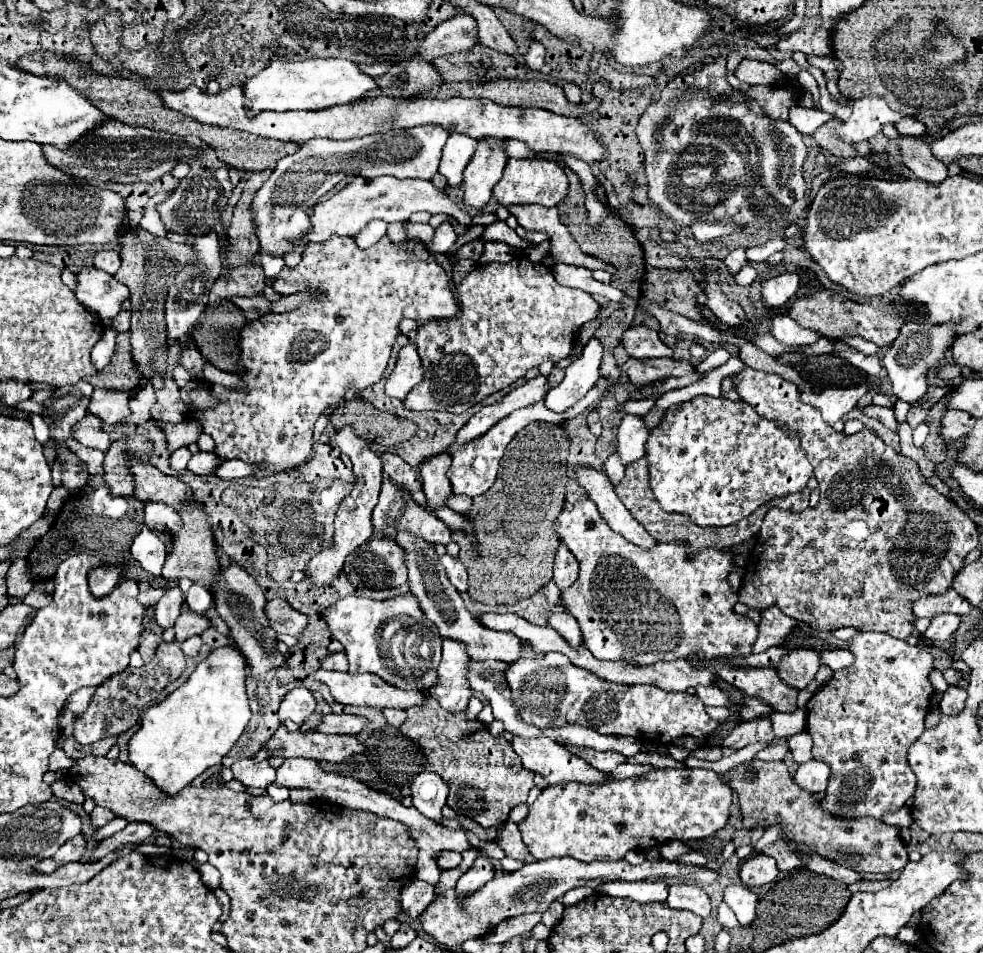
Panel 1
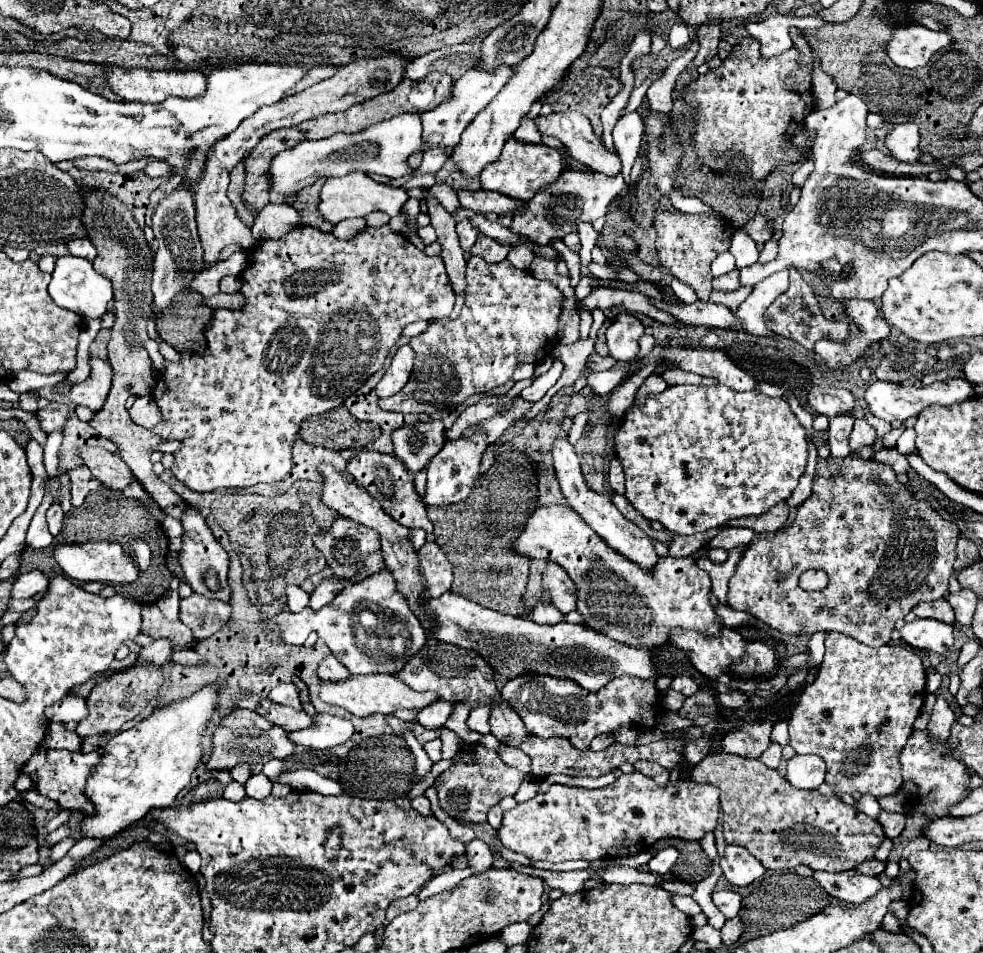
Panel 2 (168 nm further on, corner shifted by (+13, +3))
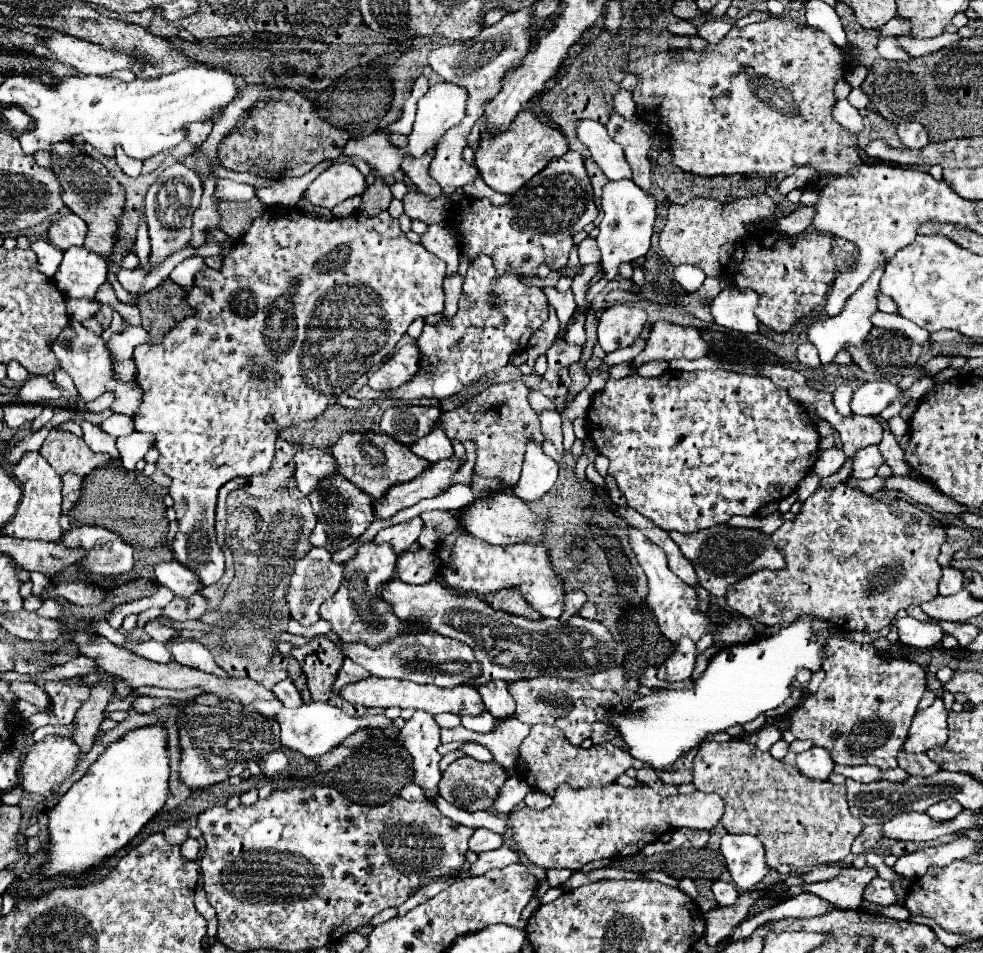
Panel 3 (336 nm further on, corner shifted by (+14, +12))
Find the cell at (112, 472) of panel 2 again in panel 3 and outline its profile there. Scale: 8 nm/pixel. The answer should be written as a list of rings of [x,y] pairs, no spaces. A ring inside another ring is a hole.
[[[51,430],[39,452],[59,474],[77,472],[81,476],[87,476],[95,468],[105,466],[113,460],[109,454],[93,452],[83,438],[65,430]]]

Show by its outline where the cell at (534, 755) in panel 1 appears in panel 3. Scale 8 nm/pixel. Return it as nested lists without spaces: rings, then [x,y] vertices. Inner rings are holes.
[[[501,680],[487,682],[479,686],[479,694],[483,698],[487,712],[493,714],[497,720],[515,714],[515,700],[507,690],[507,682],[501,682]]]

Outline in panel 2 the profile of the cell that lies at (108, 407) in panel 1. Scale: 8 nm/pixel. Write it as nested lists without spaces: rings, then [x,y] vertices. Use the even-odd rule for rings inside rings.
[[[90,355],[90,375],[70,387],[70,401],[84,405],[90,411],[100,411],[112,385],[112,369],[106,361]]]

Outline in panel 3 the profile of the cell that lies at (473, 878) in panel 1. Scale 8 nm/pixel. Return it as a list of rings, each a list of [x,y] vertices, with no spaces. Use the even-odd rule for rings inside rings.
[[[477,828],[469,840],[469,850],[473,850],[475,854],[481,854],[487,850],[497,850],[497,848],[501,848],[501,844],[503,844],[501,834],[495,834],[487,828]]]

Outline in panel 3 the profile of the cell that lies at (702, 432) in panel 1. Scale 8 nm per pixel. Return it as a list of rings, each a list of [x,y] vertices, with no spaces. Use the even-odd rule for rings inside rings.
[[[667,370],[659,378],[643,378],[639,374],[613,380],[609,378],[605,388],[595,394],[591,408],[587,412],[587,432],[591,434],[595,448],[599,454],[607,456],[611,460],[609,464],[609,474],[617,480],[619,490],[627,498],[627,506],[637,510],[639,514],[651,518],[659,528],[663,530],[677,530],[681,534],[691,534],[699,532],[703,528],[711,528],[715,524],[725,524],[731,516],[753,516],[757,508],[763,504],[783,500],[793,490],[797,484],[811,472],[815,464],[815,456],[819,450],[819,436],[817,428],[811,422],[809,414],[801,404],[793,402],[787,394],[785,388],[777,388],[771,380],[763,376],[747,376],[747,374],[737,374],[737,372],[725,372],[725,370],[699,370],[699,372],[681,372],[681,370]]]

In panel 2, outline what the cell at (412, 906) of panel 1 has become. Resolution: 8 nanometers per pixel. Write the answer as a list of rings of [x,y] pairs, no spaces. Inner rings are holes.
[[[410,895],[410,897],[404,897],[404,899],[396,899],[396,901],[388,907],[388,911],[386,911],[384,925],[388,925],[396,915],[406,913],[406,911],[412,911],[416,905],[418,905],[418,897],[416,897],[416,895]]]

